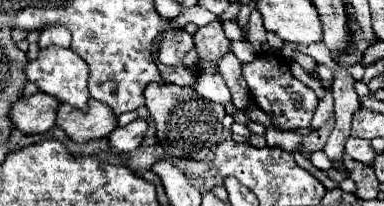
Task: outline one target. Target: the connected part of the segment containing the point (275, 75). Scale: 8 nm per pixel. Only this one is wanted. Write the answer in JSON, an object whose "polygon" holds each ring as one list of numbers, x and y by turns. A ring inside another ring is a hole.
{"polygon":[[276,52,258,54,250,64,242,66,242,76,248,84,252,100,258,104,262,112,266,112,272,118,276,130,296,130,296,128,310,126,310,120,318,106,316,94,292,76,282,56,276,56]]}

